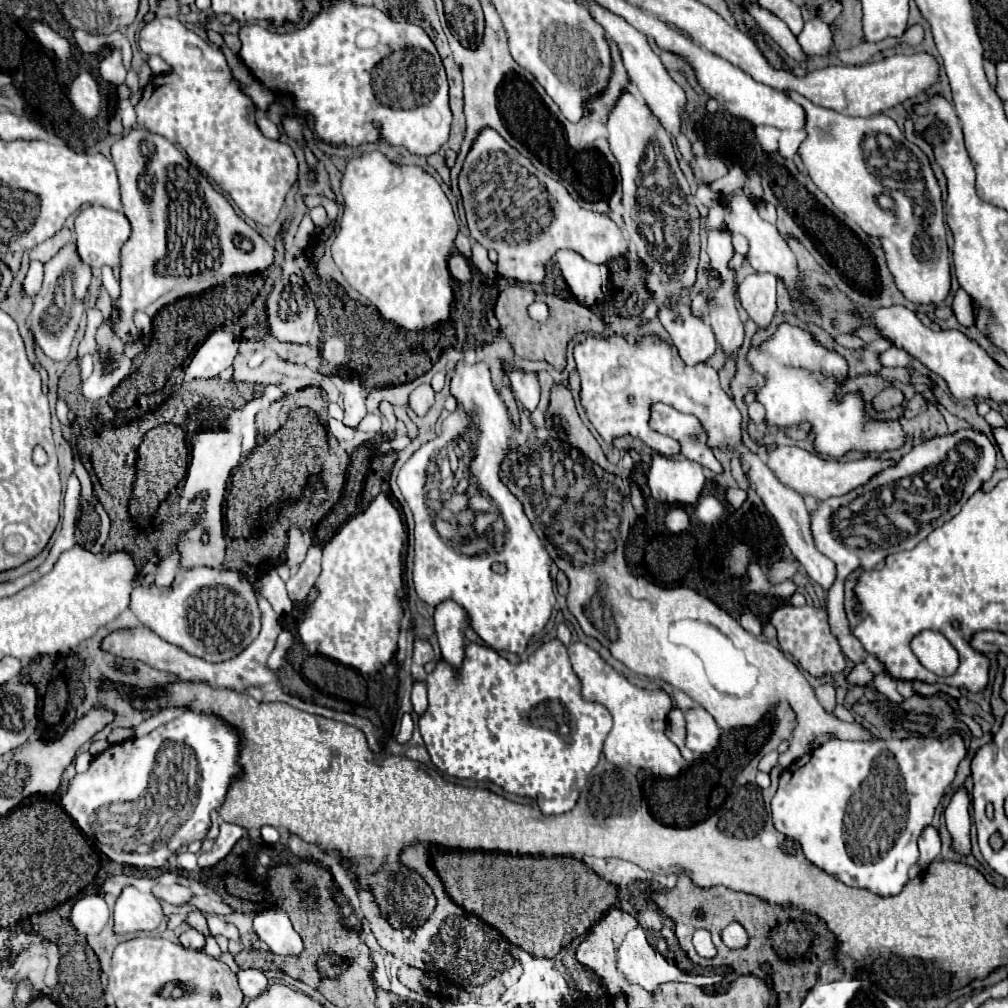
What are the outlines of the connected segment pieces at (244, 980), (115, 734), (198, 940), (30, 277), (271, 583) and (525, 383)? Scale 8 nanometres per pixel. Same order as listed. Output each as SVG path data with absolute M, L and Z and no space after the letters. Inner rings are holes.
M246 968L246 970L240 970L240 972L238 972L238 984L240 984L244 996L250 1000L250 998L260 996L260 994L266 990L268 978L264 976L262 970Z
M116 728L116 730L110 732L108 742L110 742L110 744L116 744L116 742L130 740L130 738L134 738L134 728Z
M190 928L190 930L182 932L182 934L178 936L178 940L180 940L180 944L186 946L186 948L196 948L196 950L200 950L200 948L204 946L204 940L206 940L206 938L204 938L198 930Z
M30 262L30 268L22 282L22 292L32 298L40 290L40 284L42 284L42 262Z
M268 572L262 576L262 592L278 614L288 614L292 610L292 602L286 594L284 580L276 572Z
M510 370L508 372L508 380L510 380L514 396L520 400L520 404L524 408L528 408L528 410L534 410L538 400L540 400L540 388L538 388L536 374L534 372L520 374L516 370Z

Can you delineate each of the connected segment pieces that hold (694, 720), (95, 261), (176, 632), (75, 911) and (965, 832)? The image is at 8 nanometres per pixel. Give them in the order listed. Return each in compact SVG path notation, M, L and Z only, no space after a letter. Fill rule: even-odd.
M692 706L684 710L684 722L686 722L686 746L696 756L708 754L716 748L720 738L720 726L702 706Z
M88 206L78 214L74 222L74 232L76 232L76 254L84 264L92 268L102 266L114 268L120 264L120 248L130 236L130 222L122 212L114 212L102 206Z
M184 568L174 584L170 588L158 588L158 586L138 586L132 592L130 610L136 614L136 618L148 626L152 632L156 632L162 640L186 650L188 654L202 658L206 662L226 662L238 656L252 640L260 634L260 608L256 602L256 596L252 592L252 582L242 576L236 570L222 570L222 568Z
M84 896L70 910L70 924L78 934L100 934L108 924L110 910L100 896Z
M962 786L954 792L954 796L950 798L950 804L944 810L946 826L948 826L948 832L952 836L952 850L956 854L962 854L962 856L968 856L972 852L968 806L970 806L970 798L968 798L966 788Z

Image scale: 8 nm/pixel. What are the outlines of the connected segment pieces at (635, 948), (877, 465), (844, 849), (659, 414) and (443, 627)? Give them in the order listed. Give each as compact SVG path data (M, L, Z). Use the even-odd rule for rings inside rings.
M642 926L632 928L632 930L624 936L624 940L620 942L620 946L618 946L618 950L616 950L616 958L618 958L618 970L626 976L626 980L628 980L630 984L638 984L638 986L642 986L642 988L646 988L646 990L654 990L658 984L670 982L670 980L684 980L684 982L698 984L698 986L702 986L702 988L712 986L712 984L718 984L718 980L720 980L720 978L716 978L716 976L688 974L688 972L682 972L678 966L670 964L658 950L654 950L654 948L648 944Z
M778 446L768 454L768 468L790 488L794 488L800 494L812 494L818 500L828 500L832 496L844 496L850 490L864 486L872 476L880 474L882 470L896 466L896 460L886 460L880 456L864 456L860 460L850 462L834 462L824 460L820 454L812 454L798 446Z
M950 732L946 738L828 740L782 772L778 790L772 798L774 826L782 834L798 840L812 864L844 880L844 884L868 888L880 896L894 896L918 864L918 836L924 826L932 822L934 810L944 790L952 784L964 756L966 746L960 732ZM868 800L876 804L876 820L874 812L868 810Z
M656 402L650 406L650 428L674 438L680 444L680 452L712 472L722 472L722 466L708 446L708 432L694 414L684 414L670 404Z
M442 602L436 606L434 624L442 650L442 660L458 670L464 662L464 630L468 628L466 612L456 602Z

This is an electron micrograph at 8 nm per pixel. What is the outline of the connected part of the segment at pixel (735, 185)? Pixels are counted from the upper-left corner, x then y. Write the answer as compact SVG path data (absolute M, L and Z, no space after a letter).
M739 163L733 164L729 173L723 178L711 183L710 189L720 195L728 195L736 189L742 188L746 181L746 170Z

